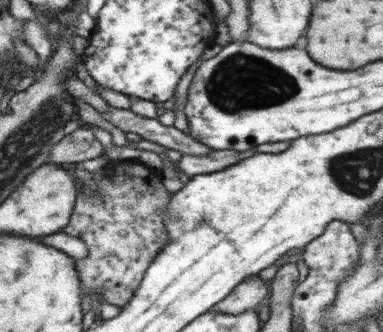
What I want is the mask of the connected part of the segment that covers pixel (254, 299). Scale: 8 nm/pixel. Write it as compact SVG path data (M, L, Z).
M258 274L242 280L221 302L213 306L212 310L232 315L243 314L260 306L260 301L267 295L265 280Z

